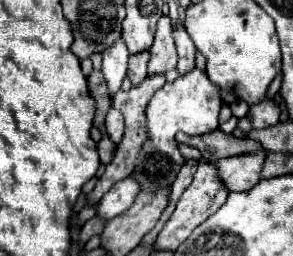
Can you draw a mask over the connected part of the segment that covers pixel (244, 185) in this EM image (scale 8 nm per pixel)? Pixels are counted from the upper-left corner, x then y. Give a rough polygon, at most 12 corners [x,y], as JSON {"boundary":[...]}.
{"boundary":[[266,153],[208,161],[228,191],[260,181]]}

